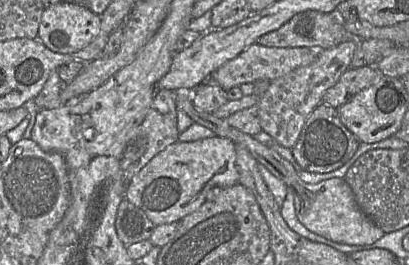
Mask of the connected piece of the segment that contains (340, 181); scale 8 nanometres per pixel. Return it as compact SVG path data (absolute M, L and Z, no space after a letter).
M178 92L176 104L177 111L185 112L194 123L212 130L220 137L231 139L236 145L246 147L258 163L263 164L273 175L284 181L288 188L293 190L296 215L309 231L347 245L372 244L385 234L359 209L344 178L332 178L316 184L306 183L300 178L298 170L275 150L260 143L254 136L230 126L226 119L197 109L189 93Z

